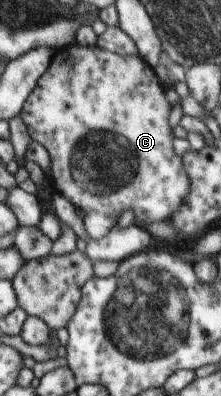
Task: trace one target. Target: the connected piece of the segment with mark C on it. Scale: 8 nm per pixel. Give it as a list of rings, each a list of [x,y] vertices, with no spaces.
[[[78,43],[67,44],[63,48],[54,50],[47,72],[39,78],[37,86],[33,88],[33,92],[25,100],[20,117],[23,119],[31,139],[39,142],[51,158],[51,176],[48,179],[51,186],[53,186],[53,192],[57,194],[58,199],[70,201],[81,213],[86,234],[93,240],[99,240],[107,236],[107,233],[117,225],[119,216],[127,210],[131,209],[134,212],[137,222],[149,226],[153,222],[167,223],[168,220],[171,220],[171,214],[175,210],[179,210],[183,200],[187,200],[191,182],[189,182],[189,176],[185,172],[182,158],[177,156],[173,149],[174,132],[169,123],[171,108],[163,84],[159,81],[153,68],[147,65],[139,55],[119,55],[98,48],[96,45],[80,46]]]

